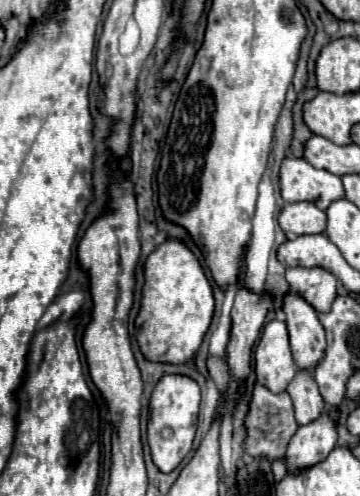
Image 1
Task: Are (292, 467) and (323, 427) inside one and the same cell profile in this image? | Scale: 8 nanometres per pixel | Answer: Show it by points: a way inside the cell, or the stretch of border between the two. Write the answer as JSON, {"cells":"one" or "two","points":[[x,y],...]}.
{"cells":"one","points":[[298,462],[309,431]]}

